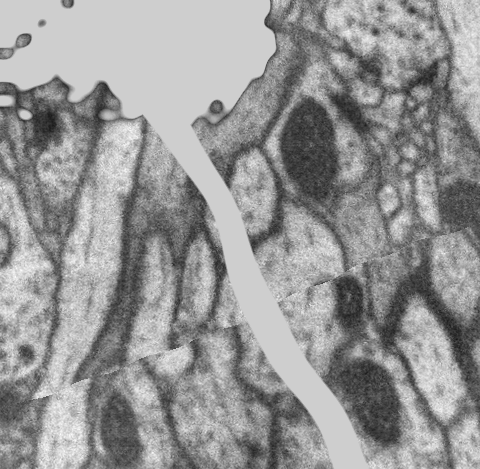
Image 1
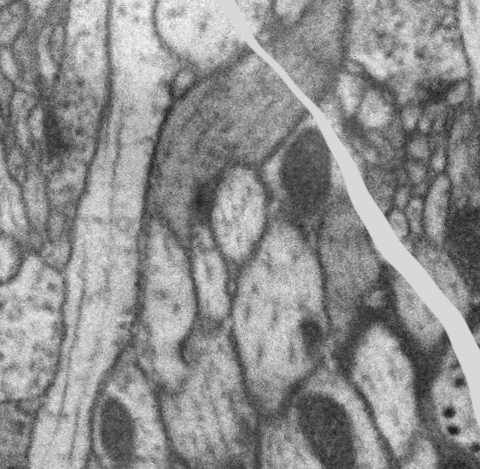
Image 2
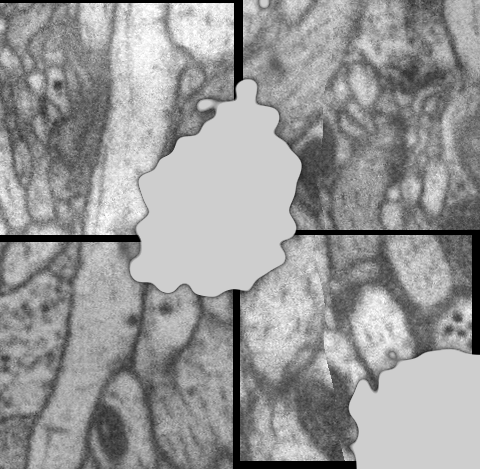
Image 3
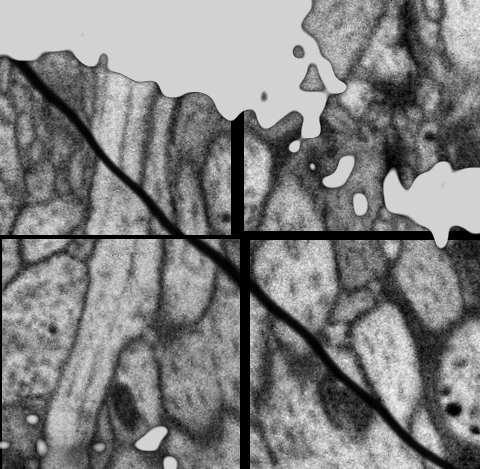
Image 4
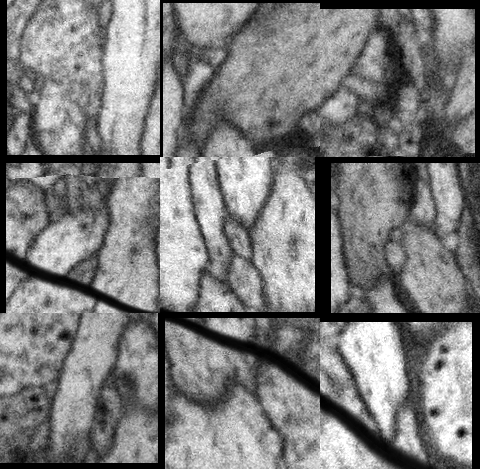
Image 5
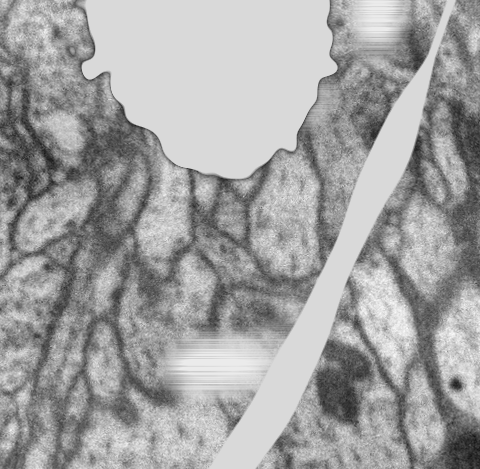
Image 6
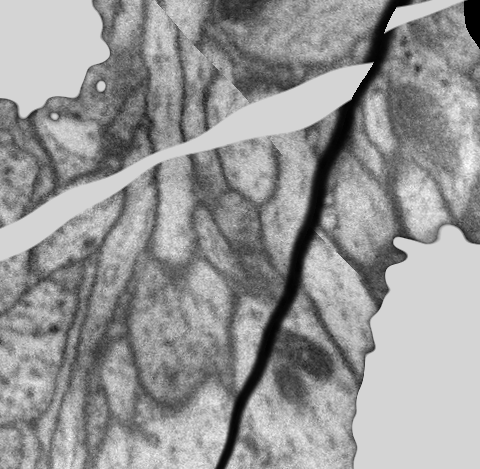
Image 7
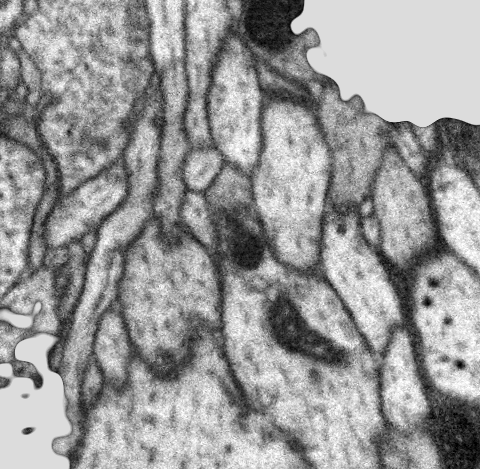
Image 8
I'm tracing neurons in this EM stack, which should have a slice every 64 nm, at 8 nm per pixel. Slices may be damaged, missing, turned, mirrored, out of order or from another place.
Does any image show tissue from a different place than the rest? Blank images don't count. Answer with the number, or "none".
none

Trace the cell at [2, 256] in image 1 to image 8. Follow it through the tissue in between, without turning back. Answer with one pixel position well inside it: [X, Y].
[80, 212]

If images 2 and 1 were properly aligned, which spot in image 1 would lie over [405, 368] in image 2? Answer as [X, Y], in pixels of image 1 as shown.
[440, 326]

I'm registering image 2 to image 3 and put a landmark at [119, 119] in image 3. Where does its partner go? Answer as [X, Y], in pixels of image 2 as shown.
[111, 114]

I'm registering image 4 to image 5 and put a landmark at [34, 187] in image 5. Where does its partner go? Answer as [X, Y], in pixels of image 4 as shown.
[21, 166]

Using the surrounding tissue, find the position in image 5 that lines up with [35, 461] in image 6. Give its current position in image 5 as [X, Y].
[63, 458]

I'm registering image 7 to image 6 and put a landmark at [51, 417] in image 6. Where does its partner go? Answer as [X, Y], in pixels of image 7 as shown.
[74, 447]

